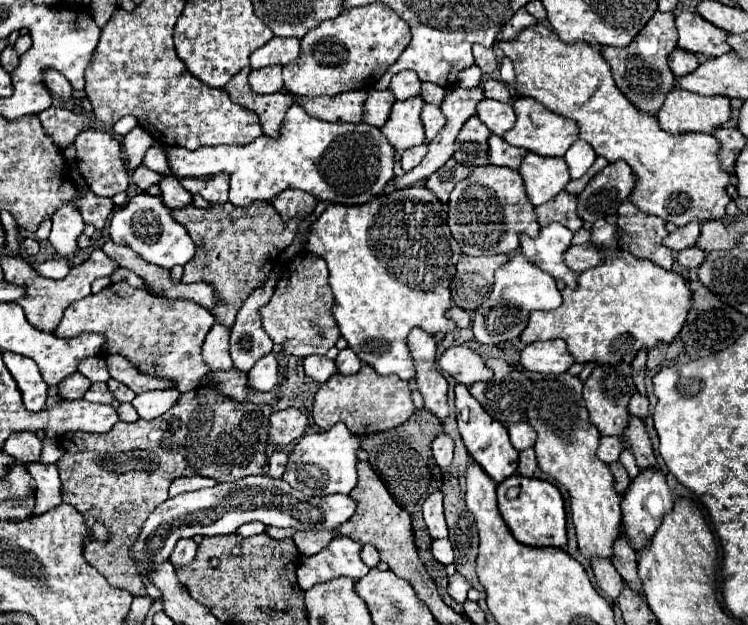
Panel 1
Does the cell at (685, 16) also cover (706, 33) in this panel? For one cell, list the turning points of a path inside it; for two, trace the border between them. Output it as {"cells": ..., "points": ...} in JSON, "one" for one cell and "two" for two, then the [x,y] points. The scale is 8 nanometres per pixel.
{"cells":"one","points":[[691,30]]}

